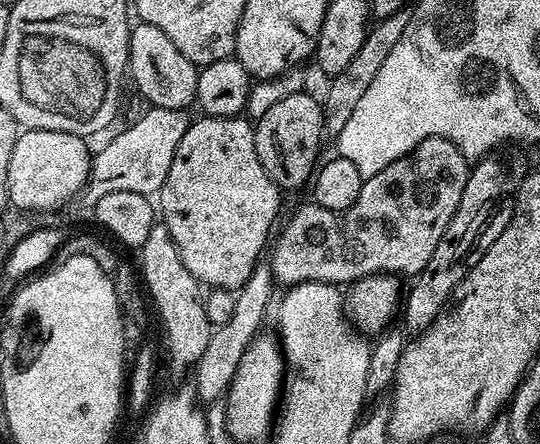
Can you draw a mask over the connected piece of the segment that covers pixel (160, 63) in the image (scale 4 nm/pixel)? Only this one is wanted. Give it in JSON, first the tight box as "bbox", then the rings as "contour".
{"bbox":[128,22,198,111],"contour":[[[137,22],[128,33],[128,69],[140,95],[153,107],[183,111],[196,103],[198,68],[174,46],[174,41],[154,29],[154,25]]]}

